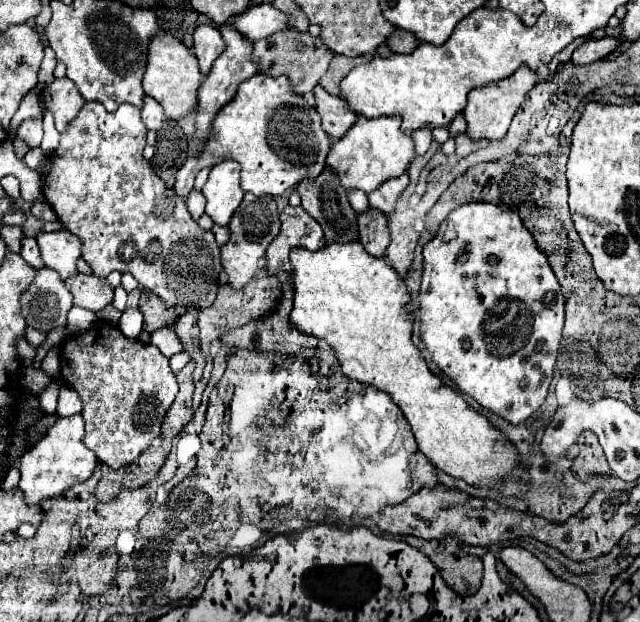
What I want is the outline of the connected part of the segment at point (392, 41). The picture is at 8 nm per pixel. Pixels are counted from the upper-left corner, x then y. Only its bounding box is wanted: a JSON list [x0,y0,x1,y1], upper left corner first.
[387,29,421,53]

